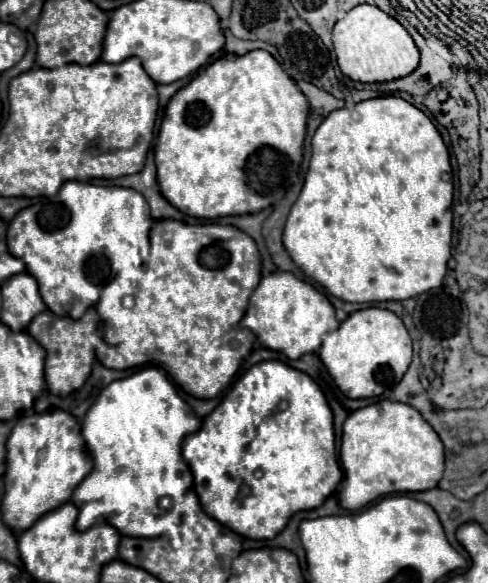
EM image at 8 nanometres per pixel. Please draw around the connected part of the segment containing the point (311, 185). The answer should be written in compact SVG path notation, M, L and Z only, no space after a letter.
M377 97L367 99L357 105L337 109L329 113L329 117L317 127L313 141L313 155L309 163L309 171L305 175L305 185L299 193L299 199L289 211L285 231L283 231L283 245L287 253L291 255L293 263L315 283L319 283L329 295L349 301L349 303L373 303L373 301L403 301L415 295L421 295L429 289L435 289L441 285L445 273L447 273L447 261L451 257L451 235L453 235L453 213L451 213L451 201L453 201L453 177L451 177L451 163L449 163L449 151L431 123L431 119L411 103L407 103L401 97Z

